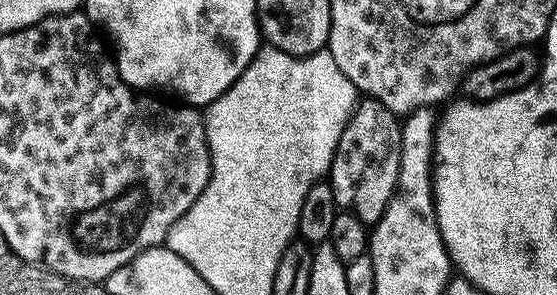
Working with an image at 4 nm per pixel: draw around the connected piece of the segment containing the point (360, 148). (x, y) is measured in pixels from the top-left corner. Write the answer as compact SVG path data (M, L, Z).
M362 97L353 107L353 115L343 128L343 136L339 136L337 151L327 175L336 205L363 223L376 224L397 187L400 155L401 122L398 115L392 114L374 98Z

